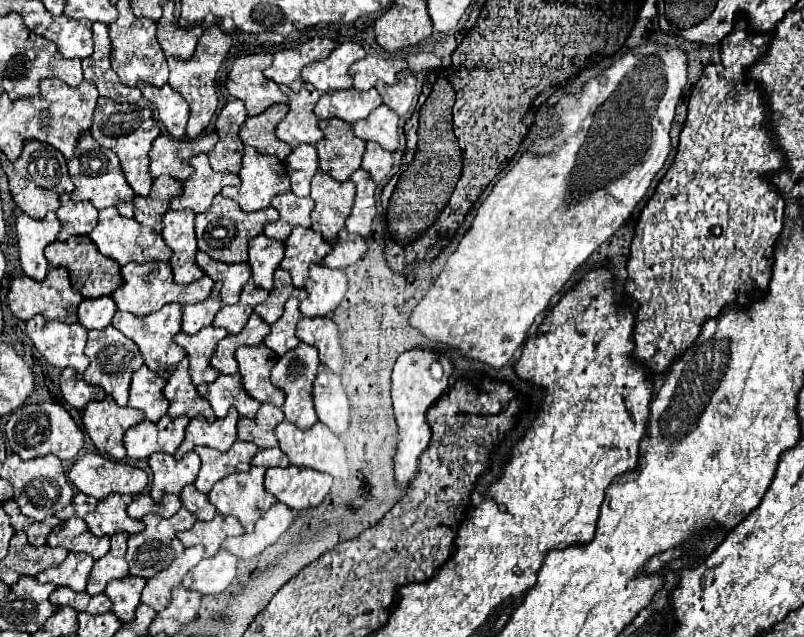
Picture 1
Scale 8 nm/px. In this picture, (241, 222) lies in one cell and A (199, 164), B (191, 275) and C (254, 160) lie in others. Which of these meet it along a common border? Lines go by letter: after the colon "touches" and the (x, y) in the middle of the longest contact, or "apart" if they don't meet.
A: touches (210, 204)
B: touches (195, 233)
C: touches (240, 206)

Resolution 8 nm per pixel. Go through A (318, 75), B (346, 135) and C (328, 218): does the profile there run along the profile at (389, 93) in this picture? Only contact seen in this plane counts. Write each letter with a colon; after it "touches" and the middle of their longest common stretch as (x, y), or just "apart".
A: apart
B: apart
C: apart

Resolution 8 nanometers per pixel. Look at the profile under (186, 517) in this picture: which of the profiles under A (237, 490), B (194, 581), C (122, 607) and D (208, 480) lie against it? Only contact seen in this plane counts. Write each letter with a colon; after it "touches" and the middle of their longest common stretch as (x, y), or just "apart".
A: apart
B: apart
C: touches (138, 576)
D: apart

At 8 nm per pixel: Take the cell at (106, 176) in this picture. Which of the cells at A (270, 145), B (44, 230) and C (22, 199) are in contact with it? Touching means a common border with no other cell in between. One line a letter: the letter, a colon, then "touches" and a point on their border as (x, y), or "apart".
A: apart
B: apart
C: touches (70, 177)

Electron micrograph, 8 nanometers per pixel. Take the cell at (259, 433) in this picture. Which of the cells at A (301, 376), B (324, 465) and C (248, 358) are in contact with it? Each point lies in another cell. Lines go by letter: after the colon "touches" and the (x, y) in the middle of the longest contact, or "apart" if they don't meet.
A: touches (282, 413)
B: touches (275, 433)
C: touches (271, 403)

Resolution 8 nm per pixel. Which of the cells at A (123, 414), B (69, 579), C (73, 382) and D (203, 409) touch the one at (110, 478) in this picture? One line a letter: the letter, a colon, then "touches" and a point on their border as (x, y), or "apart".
A: touches (110, 458)
B: apart
C: apart
D: apart

